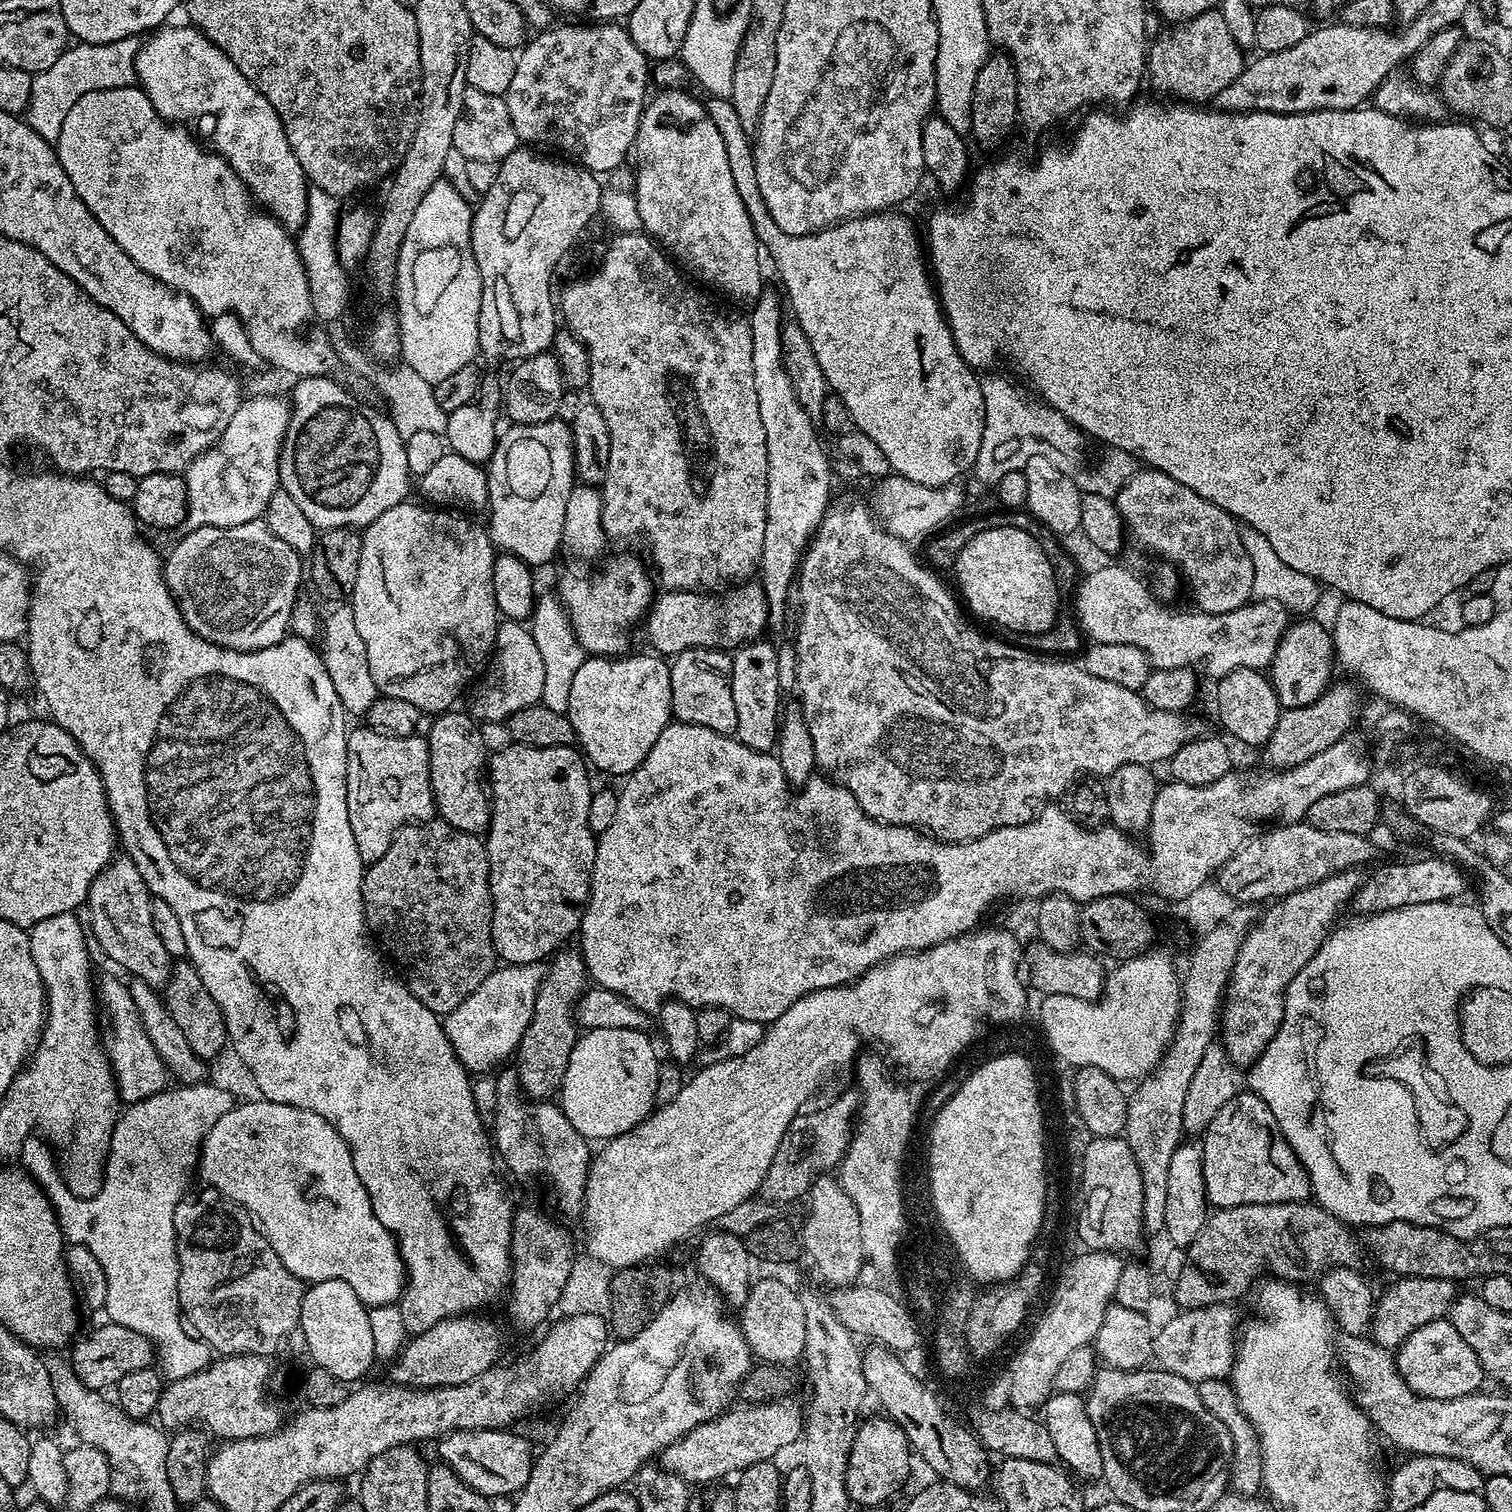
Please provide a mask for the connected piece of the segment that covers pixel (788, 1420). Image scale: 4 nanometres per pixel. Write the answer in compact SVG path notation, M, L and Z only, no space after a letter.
M792 1394L743 1406L745 1408L733 1407L710 1422L694 1426L694 1430L663 1448L658 1456L660 1467L678 1474L689 1486L708 1484L723 1476L739 1474L754 1462L775 1461L783 1448L790 1447L795 1440L796 1444L803 1437L806 1412Z

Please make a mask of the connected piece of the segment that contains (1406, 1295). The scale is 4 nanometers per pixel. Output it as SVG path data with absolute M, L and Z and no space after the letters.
M1401 1276L1399 1278L1393 1279L1391 1281L1393 1284L1389 1286L1388 1289L1385 1290L1384 1293L1379 1293L1378 1299L1375 1301L1374 1304L1374 1311L1372 1313L1372 1326L1370 1329L1370 1339L1375 1344L1380 1344L1384 1348L1389 1350L1396 1350L1399 1349L1400 1345L1403 1344L1404 1340L1414 1332L1414 1330L1421 1328L1422 1326L1429 1324L1430 1322L1434 1322L1435 1320L1443 1320L1447 1317L1448 1314L1448 1307L1452 1305L1453 1300L1456 1299L1458 1295L1457 1285L1453 1283L1451 1280L1443 1280L1442 1278L1422 1278L1421 1276Z

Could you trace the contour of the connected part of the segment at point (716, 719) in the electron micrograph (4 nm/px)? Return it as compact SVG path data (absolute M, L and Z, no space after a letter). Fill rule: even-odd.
M691 648L680 652L670 664L672 715L681 724L706 726L715 732L735 733L738 710L734 710L732 656L714 648Z

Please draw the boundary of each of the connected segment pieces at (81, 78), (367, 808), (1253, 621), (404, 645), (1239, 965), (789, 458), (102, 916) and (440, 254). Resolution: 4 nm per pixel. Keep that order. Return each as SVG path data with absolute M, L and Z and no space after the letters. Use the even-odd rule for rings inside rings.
M131 36L105 44L76 42L65 48L58 62L50 66L50 70L42 70L33 75L30 102L26 109L30 127L42 138L55 142L58 134L62 134L62 122L66 122L66 114L70 114L74 102L78 102L82 94L90 94L94 90L133 87L137 83L136 55L140 45L141 41Z
M361 726L347 733L346 746L346 806L350 814L350 831L354 834L354 843L358 845L358 854L365 866L378 862L390 842L396 837L396 831L403 824L421 820L430 820L437 815L434 794L430 786L430 750L423 735L391 736L375 732L373 728Z
M1116 564L1096 568L1088 577L1085 575L1076 585L1074 598L1074 619L1089 641L1138 646L1138 650L1148 653L1148 663L1153 669L1197 668L1211 678L1239 668L1267 669L1290 623L1287 610L1269 600L1249 602L1226 614L1199 610L1175 612L1172 606L1156 599L1145 581L1143 584L1130 569Z
M405 502L398 506L390 506L386 514L374 518L362 532L362 559L358 562L358 578L354 582L354 590L350 597L350 605L354 614L354 625L358 628L358 635L366 646L366 657L370 666L371 677L379 695L390 698L402 698L406 702L418 706L422 714L439 714L447 712L452 704L477 679L478 673L485 667L491 657L496 642L496 625L498 613L494 602L494 586L492 585L492 561L494 559L494 545L488 539L487 531L480 528L464 514L457 514L452 510L441 510L427 503L412 504Z
M1347 868L1330 878L1322 878L1322 882L1314 886L1306 886L1302 890L1281 896L1265 907L1268 909L1262 912L1246 934L1238 950L1236 965L1232 968L1232 977L1228 980L1228 990L1218 1025L1223 1046L1235 1065L1251 1066L1263 1052L1273 1047L1272 1039L1274 1034L1278 1034L1278 1026L1284 1017L1284 989L1290 986L1290 982L1302 971L1306 962L1314 958L1314 954L1322 946L1326 933L1337 923L1336 915L1343 907L1349 905L1361 883L1361 873L1355 868Z
M764 290L755 304L751 305L752 316L747 317L750 326L750 342L754 346L754 390L758 390L758 414L762 414L762 430L766 430L766 458L768 459L768 485L766 486L766 538L762 542L762 554L758 565L758 583L766 594L768 603L768 628L780 632L784 628L784 619L788 616L788 594L794 588L798 569L805 548L808 547L815 531L824 519L824 513L830 507L834 464L828 461L828 452L820 441L821 433L814 423L814 417L798 402L790 374L786 374L784 365L784 347L782 330L786 323L784 312L780 309L780 300L770 290Z
M127 854L117 855L90 886L86 901L87 923L90 925L91 939L96 939L97 946L118 967L125 968L129 977L145 980L150 987L160 990L170 978L174 957L168 953L166 946L162 946L154 930L154 922L150 919L150 902L153 898L142 874L138 874L138 866L134 866Z
M437 180L430 190L426 190L426 198L418 202L418 210L414 210L414 219L406 230L397 262L394 311L400 321L400 356L403 363L433 386L460 367L473 363L480 352L478 314L482 302L482 278L472 249L473 211L473 205L449 180Z

